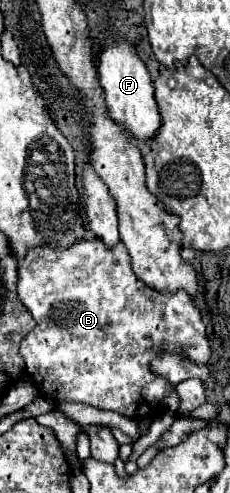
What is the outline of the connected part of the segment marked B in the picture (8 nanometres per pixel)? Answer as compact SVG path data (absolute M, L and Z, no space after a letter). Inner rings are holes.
M82 239L82 241L78 241L76 245L72 245L70 249L64 249L64 251L52 249L52 247L34 247L34 249L30 249L26 253L26 257L18 261L18 297L24 303L24 307L30 311L34 321L36 321L36 327L32 329L32 333L20 345L20 355L24 357L26 371L28 371L30 379L34 381L34 385L38 387L40 395L50 399L52 403L74 401L74 403L92 405L92 407L102 409L102 411L116 411L116 413L120 413L120 415L124 415L128 419L134 419L134 421L144 421L144 419L150 419L154 413L158 415L160 405L166 399L166 393L172 393L176 389L174 383L170 383L168 379L164 379L164 377L160 377L160 375L156 375L152 371L152 361L156 357L160 357L170 347L172 347L172 353L176 353L180 357L186 357L194 365L208 365L208 361L212 357L210 343L208 343L208 337L206 337L206 327L204 327L204 323L200 319L200 311L196 309L194 301L184 291L160 293L160 291L154 291L154 289L146 287L134 275L132 265L130 265L130 255L128 255L128 251L126 251L126 247L122 243L118 243L114 249L108 249L100 239Z

